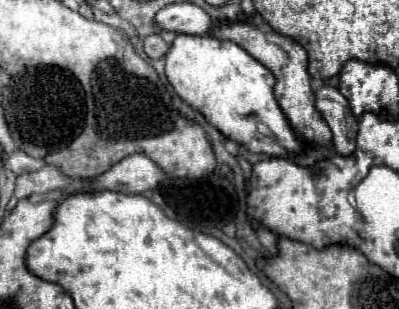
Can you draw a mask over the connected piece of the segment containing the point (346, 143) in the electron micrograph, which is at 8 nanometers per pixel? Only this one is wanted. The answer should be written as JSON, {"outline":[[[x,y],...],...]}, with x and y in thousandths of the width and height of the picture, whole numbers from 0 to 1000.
{"outline":[[[802,278],[787,291],[792,350],[802,375],[832,421],[837,485],[852,505],[872,505],[892,479],[892,434],[897,434],[897,388],[882,375],[872,324],[852,304],[847,285]]]}

